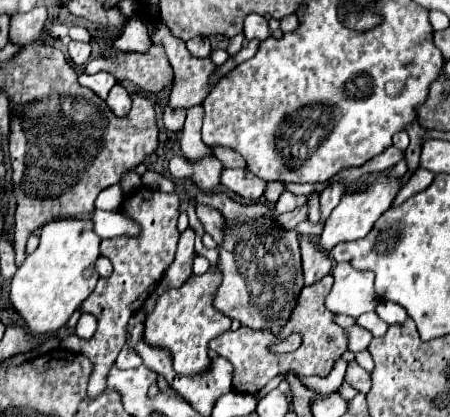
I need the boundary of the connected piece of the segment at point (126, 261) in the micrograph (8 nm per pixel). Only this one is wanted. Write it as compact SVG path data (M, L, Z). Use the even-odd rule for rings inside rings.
M139 187L133 195L129 195L121 207L133 221L137 221L141 225L141 235L135 239L103 239L101 241L101 255L105 255L107 259L111 259L113 263L113 275L109 279L99 279L95 291L81 303L81 313L91 313L97 319L97 331L93 335L91 341L79 339L77 335L65 337L61 339L61 347L73 353L81 353L85 357L89 357L93 361L93 375L89 379L89 397L97 397L101 395L101 391L107 387L105 385L105 375L109 371L109 367L115 363L121 347L125 345L125 329L127 329L127 321L129 317L141 309L141 301L155 291L157 283L161 281L165 269L171 265L173 257L175 257L175 249L177 249L177 241L179 241L179 231L177 231L177 217L179 217L179 197L177 193L163 193L163 191L153 191L147 187Z

